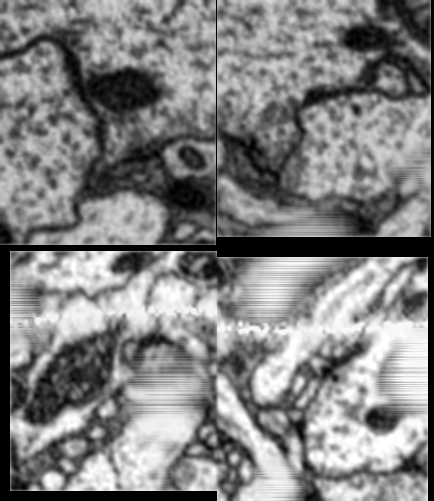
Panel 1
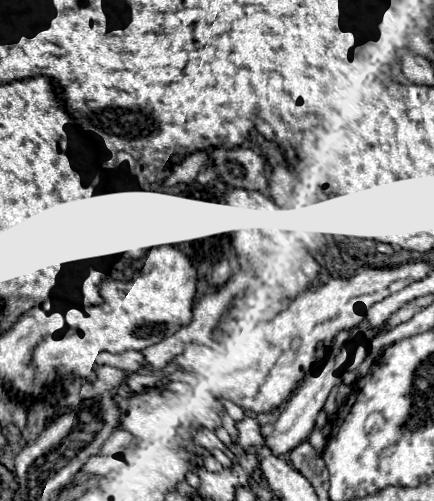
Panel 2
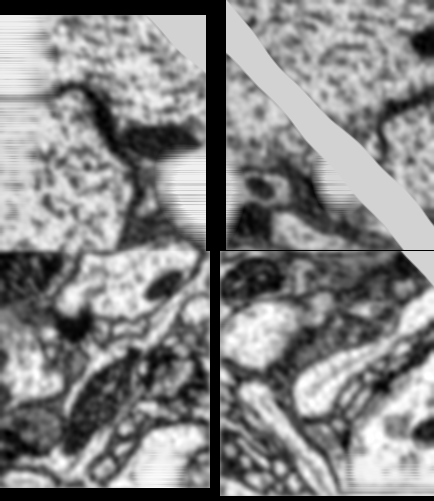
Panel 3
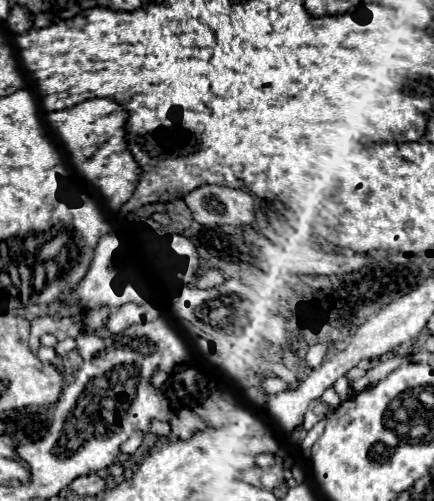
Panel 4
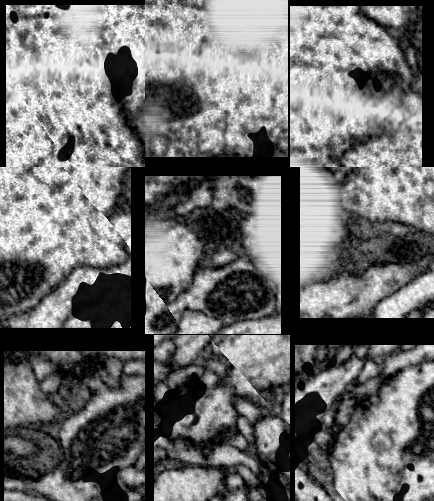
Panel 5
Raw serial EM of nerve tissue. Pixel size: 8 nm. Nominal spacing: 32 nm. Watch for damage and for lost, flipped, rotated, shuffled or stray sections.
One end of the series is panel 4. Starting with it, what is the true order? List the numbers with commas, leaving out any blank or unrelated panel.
4, 1, 3, 5, 2

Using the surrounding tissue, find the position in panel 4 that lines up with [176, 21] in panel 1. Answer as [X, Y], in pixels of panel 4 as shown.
[219, 85]

